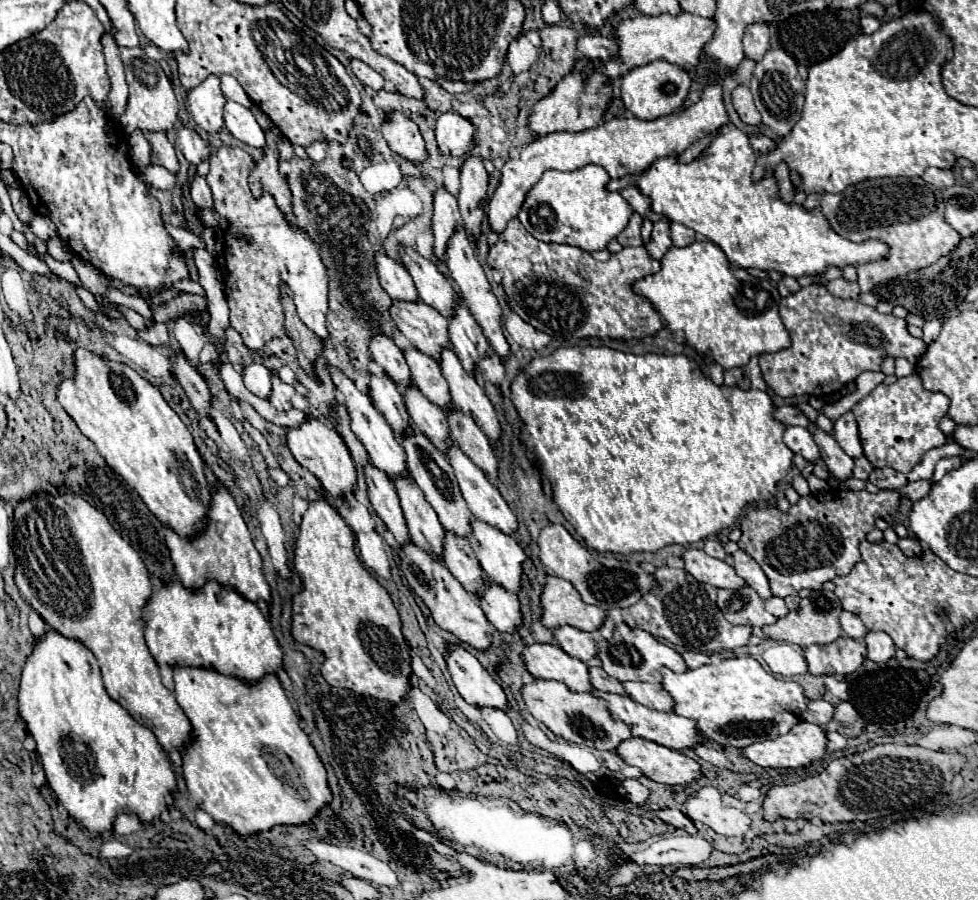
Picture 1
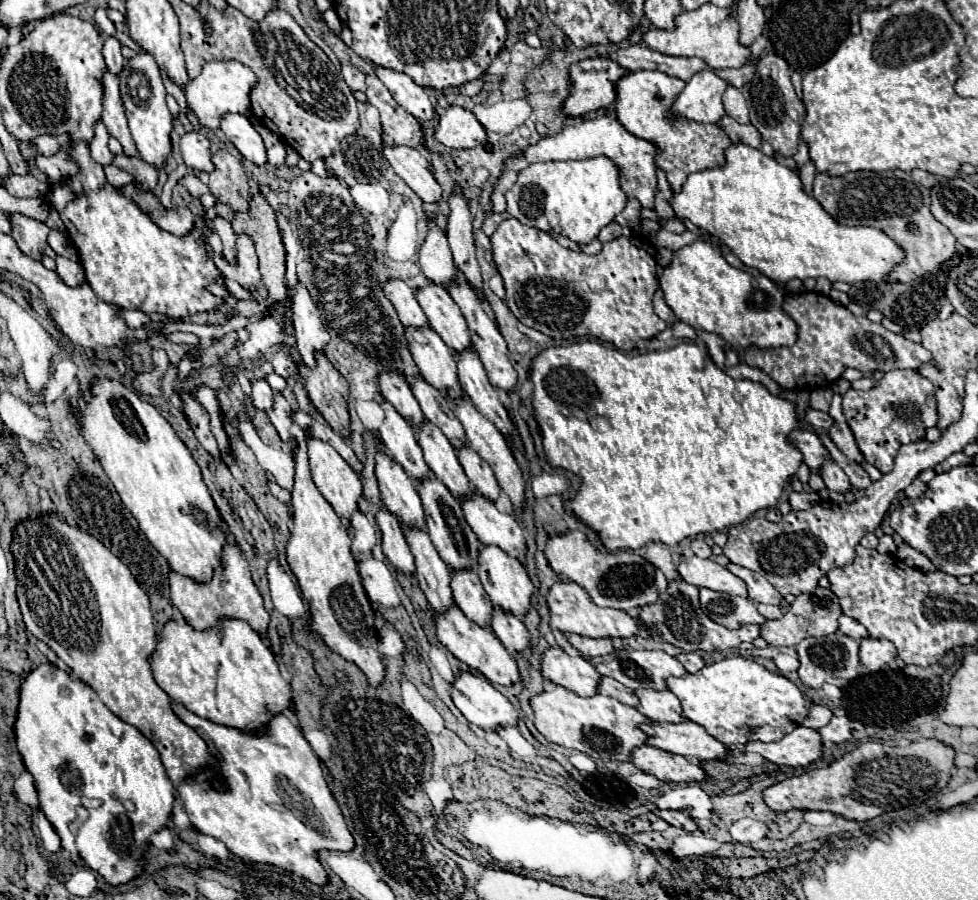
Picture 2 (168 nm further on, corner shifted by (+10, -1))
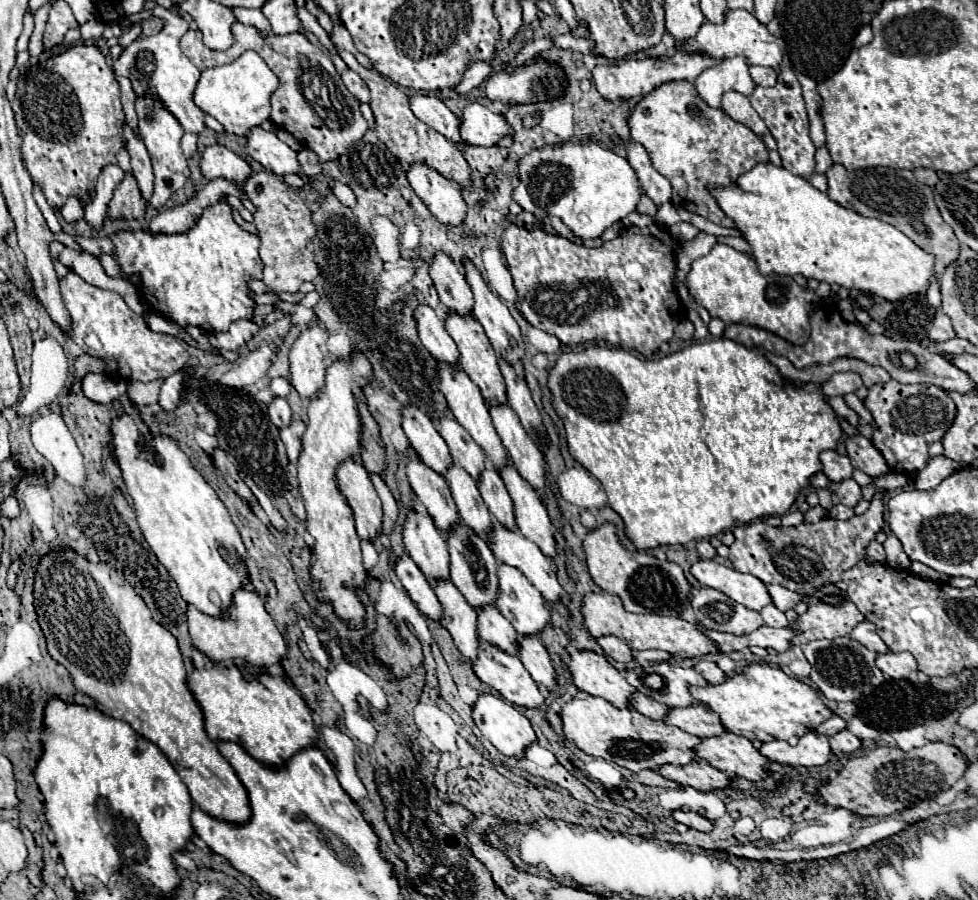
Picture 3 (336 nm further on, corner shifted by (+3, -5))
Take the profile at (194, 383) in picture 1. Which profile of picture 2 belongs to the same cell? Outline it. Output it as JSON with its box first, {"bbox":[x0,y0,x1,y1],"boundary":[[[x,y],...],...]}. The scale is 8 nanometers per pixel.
{"bbox":[181,394,221,462],"boundary":[[[189,394],[183,396],[181,400],[183,400],[183,406],[185,406],[185,416],[187,416],[187,420],[189,420],[189,424],[191,424],[193,432],[195,432],[197,440],[203,444],[203,448],[205,448],[217,462],[221,462],[221,450],[219,450],[219,446],[217,446],[217,442],[215,442],[215,438],[213,438],[213,434],[211,434],[207,412],[205,412],[205,410],[201,408],[201,404],[199,404],[193,396],[189,396]]]}

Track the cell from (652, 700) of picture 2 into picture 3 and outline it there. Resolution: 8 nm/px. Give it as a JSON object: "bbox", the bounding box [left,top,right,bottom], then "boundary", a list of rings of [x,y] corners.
{"bbox":[664,706,722,738],"boundary":[[[686,706],[686,708],[668,708],[668,714],[664,718],[666,724],[678,726],[680,730],[694,734],[698,738],[716,736],[722,734],[722,726],[718,726],[718,718],[710,714],[710,710],[702,706]]]}

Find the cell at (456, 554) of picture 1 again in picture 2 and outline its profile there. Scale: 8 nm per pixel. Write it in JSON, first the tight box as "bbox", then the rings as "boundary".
{"bbox":[451,570,493,628],"boundary":[[[467,570],[451,572],[451,588],[453,588],[455,604],[463,610],[463,614],[471,618],[471,622],[475,622],[477,626],[491,628],[493,604],[491,600],[487,600],[479,576]]]}

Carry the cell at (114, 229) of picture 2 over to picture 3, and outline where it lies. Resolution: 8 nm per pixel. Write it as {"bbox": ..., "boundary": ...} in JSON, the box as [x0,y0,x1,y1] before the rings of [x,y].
{"bbox":[110,202,262,332],"boundary":[[[224,202],[216,204],[216,206],[208,206],[202,212],[202,218],[198,220],[198,224],[186,232],[186,234],[150,234],[146,230],[118,230],[118,234],[110,234],[110,240],[114,242],[114,260],[120,266],[120,272],[130,276],[130,278],[138,278],[138,288],[142,292],[142,298],[146,300],[146,304],[178,322],[180,326],[186,324],[194,324],[194,326],[202,326],[206,332],[226,332],[230,328],[230,324],[234,320],[252,318],[252,310],[254,310],[254,300],[248,296],[248,280],[250,278],[260,278],[262,276],[262,262],[258,256],[258,246],[260,246],[260,238],[256,234],[248,234],[244,232],[234,220],[232,220],[232,208]]]}

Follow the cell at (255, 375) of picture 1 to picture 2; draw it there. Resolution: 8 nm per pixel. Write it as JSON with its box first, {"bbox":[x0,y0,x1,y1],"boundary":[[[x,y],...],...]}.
{"bbox":[251,380,273,412],"boundary":[[[253,380],[253,392],[251,392],[251,400],[255,404],[255,408],[269,412],[273,406],[273,390],[269,388],[269,384],[265,380]]]}

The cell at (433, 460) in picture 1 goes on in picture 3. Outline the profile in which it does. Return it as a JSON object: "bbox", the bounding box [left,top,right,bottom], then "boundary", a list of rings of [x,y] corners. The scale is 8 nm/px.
{"bbox":[446,522,498,606],"boundary":[[[458,522],[452,530],[446,534],[446,544],[450,552],[450,580],[454,586],[464,594],[464,598],[470,602],[470,606],[486,606],[496,600],[496,590],[498,590],[498,564],[494,554],[490,552],[486,540],[478,536],[470,526],[464,522]]]}

